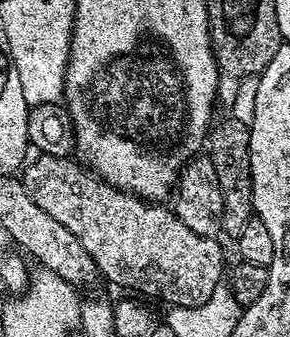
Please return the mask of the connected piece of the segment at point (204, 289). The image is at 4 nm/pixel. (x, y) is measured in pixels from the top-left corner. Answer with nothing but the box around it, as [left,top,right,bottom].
[19,154,227,307]

